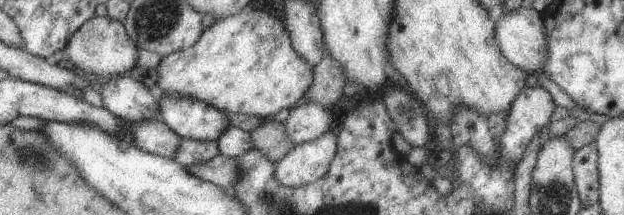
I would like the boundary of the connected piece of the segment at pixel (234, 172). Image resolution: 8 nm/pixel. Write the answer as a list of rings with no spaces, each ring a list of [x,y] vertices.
[[[218,154],[210,161],[188,166],[186,171],[202,181],[212,182],[224,193],[234,194],[234,184],[238,179],[238,168],[235,158]]]

